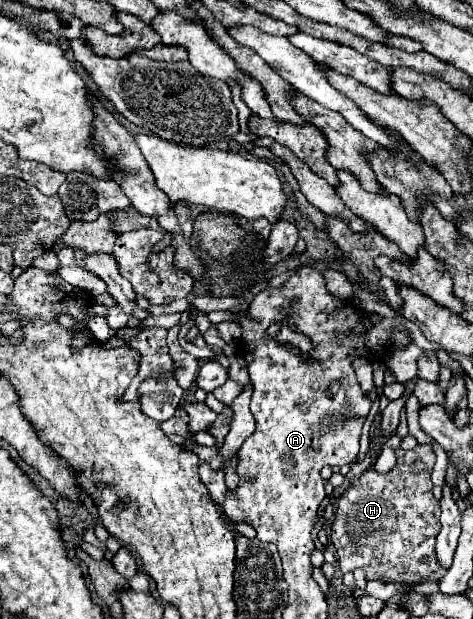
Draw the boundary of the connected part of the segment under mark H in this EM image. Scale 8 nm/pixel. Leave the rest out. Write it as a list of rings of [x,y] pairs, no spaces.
[[[416,446],[414,450],[396,450],[396,466],[380,474],[374,468],[368,468],[358,484],[350,484],[338,498],[336,514],[330,524],[330,542],[336,550],[338,568],[342,574],[348,574],[356,568],[362,568],[366,580],[384,580],[384,582],[434,582],[444,576],[444,568],[436,564],[436,536],[440,532],[440,502],[432,496],[432,468],[436,454],[432,446]]]

